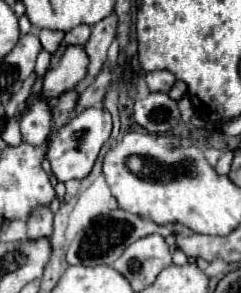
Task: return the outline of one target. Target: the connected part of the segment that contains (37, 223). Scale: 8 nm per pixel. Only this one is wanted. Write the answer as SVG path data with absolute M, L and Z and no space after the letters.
M40 205L30 213L28 217L28 237L38 239L38 237L50 237L52 235L52 211L46 205Z

